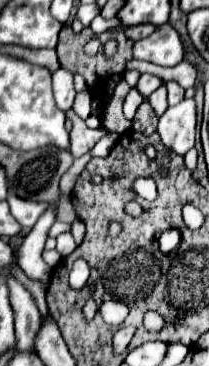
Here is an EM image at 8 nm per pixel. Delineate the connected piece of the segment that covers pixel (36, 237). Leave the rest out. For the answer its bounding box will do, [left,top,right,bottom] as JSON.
[19,205,55,285]

